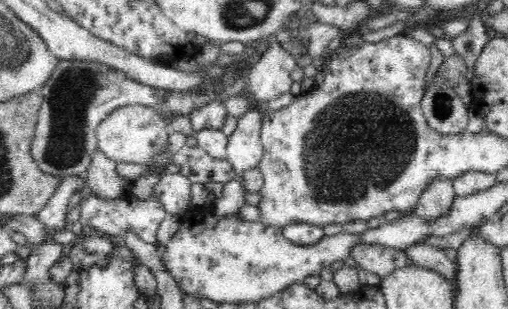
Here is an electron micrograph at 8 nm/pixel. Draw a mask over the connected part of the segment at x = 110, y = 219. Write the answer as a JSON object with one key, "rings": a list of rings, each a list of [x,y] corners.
{"rings":[[[93,192],[88,198],[80,202],[80,223],[84,228],[98,229],[108,235],[125,235],[126,231],[134,231],[145,243],[155,244],[157,242],[157,230],[160,224],[168,216],[168,213],[162,209],[155,196],[150,196],[146,200],[138,200],[131,193],[126,196],[120,196],[116,200],[103,200],[95,196]]]}

